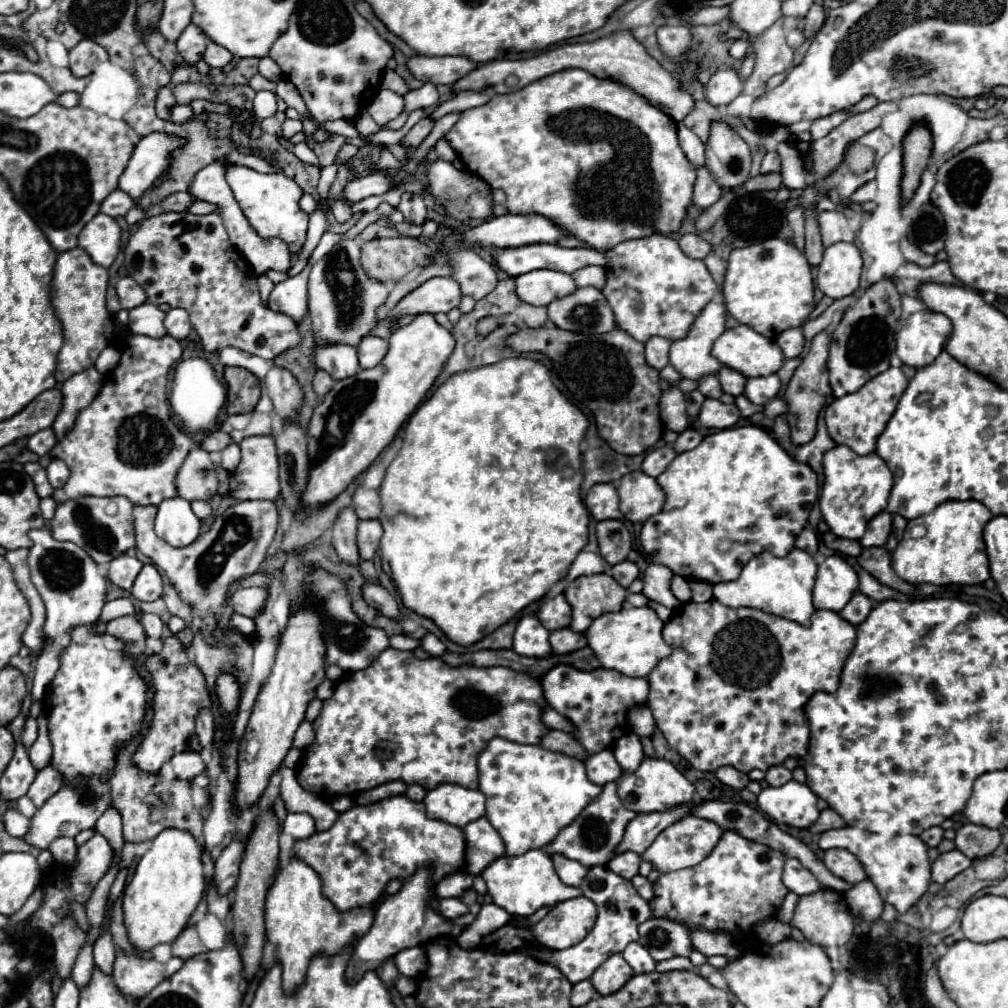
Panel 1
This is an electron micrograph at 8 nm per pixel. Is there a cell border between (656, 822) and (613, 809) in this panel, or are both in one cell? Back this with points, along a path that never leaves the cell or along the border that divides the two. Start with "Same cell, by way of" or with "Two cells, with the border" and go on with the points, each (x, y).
Two cells, with the border (614, 855), (614, 850), (617, 848), (617, 845), (622, 841), (622, 838), (624, 837), (627, 825), (633, 819), (635, 819), (635, 817), (638, 814)

